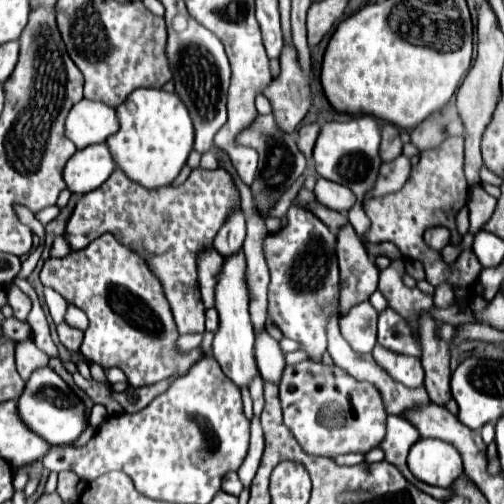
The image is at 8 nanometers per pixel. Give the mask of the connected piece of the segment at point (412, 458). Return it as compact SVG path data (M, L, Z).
M418 439L408 455L408 467L416 479L436 487L450 487L462 473L458 449L442 439Z

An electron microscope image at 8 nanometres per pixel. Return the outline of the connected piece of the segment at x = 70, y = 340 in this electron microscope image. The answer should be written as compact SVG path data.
M60 323L60 325L58 325L58 337L60 337L62 345L64 345L68 351L78 353L78 347L80 347L80 343L82 343L82 335L84 335L84 333L82 333L80 329L70 327L68 323Z

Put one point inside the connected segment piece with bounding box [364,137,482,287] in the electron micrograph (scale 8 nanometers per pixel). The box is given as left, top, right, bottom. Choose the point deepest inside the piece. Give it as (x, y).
(437, 189)

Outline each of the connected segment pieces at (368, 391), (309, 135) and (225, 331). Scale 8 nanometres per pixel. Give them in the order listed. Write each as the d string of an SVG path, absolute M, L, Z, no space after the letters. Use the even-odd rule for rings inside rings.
M310 359L286 365L280 379L280 403L284 425L308 455L368 453L384 439L386 413L380 393L374 385L356 381L336 365L330 367Z
M310 123L310 125L304 125L300 127L298 131L298 149L306 155L306 159L312 157L312 149L314 149L314 143L320 135L320 125L318 123Z
M242 251L224 259L222 277L216 287L216 311L220 315L220 327L212 343L212 355L220 363L224 375L236 387L250 387L252 379L258 377L258 367L254 363L254 327L248 313L248 297L246 297L244 275L242 275L244 269L246 269L246 259Z

